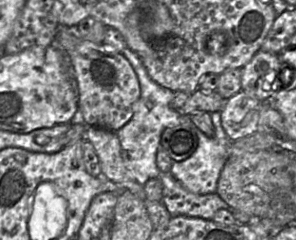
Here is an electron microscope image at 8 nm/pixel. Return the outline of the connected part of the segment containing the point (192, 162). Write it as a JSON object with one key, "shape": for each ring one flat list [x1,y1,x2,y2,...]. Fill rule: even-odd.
{"shape":[[198,129,195,151,182,161,174,161,171,174,188,191,205,195,216,193,221,170,229,158,228,137,211,138]]}

